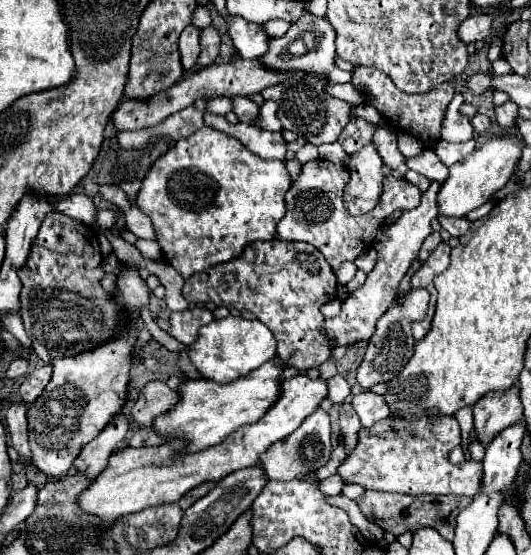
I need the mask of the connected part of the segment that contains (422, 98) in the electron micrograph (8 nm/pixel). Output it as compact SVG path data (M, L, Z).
M360 66L354 70L354 80L352 84L356 86L356 90L362 90L362 86L366 86L372 94L374 94L374 102L372 106L376 106L378 112L382 112L388 120L388 124L396 126L400 132L410 132L412 136L420 136L420 134L428 134L426 138L422 136L422 144L426 148L432 148L432 144L436 142L436 132L442 124L442 118L444 118L444 110L446 106L450 104L452 96L454 96L454 90L450 86L450 82L446 84L440 84L424 94L404 94L400 92L394 82L380 70L372 70L372 68L366 68L366 66Z

